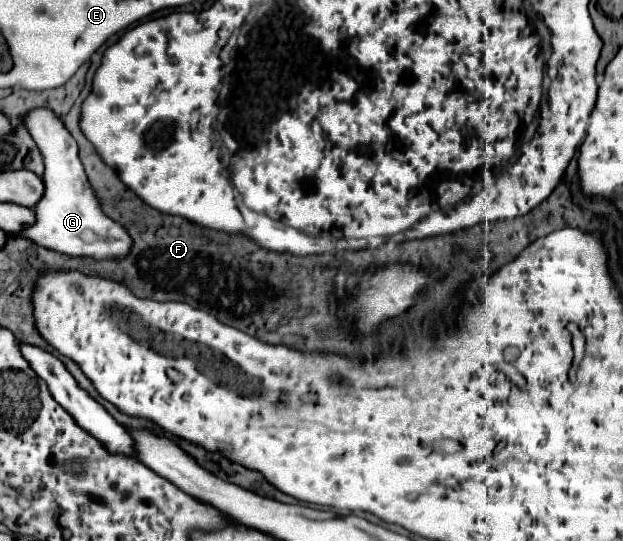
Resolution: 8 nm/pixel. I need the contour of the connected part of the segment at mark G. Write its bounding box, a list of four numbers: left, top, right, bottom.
[18,107,132,261]

